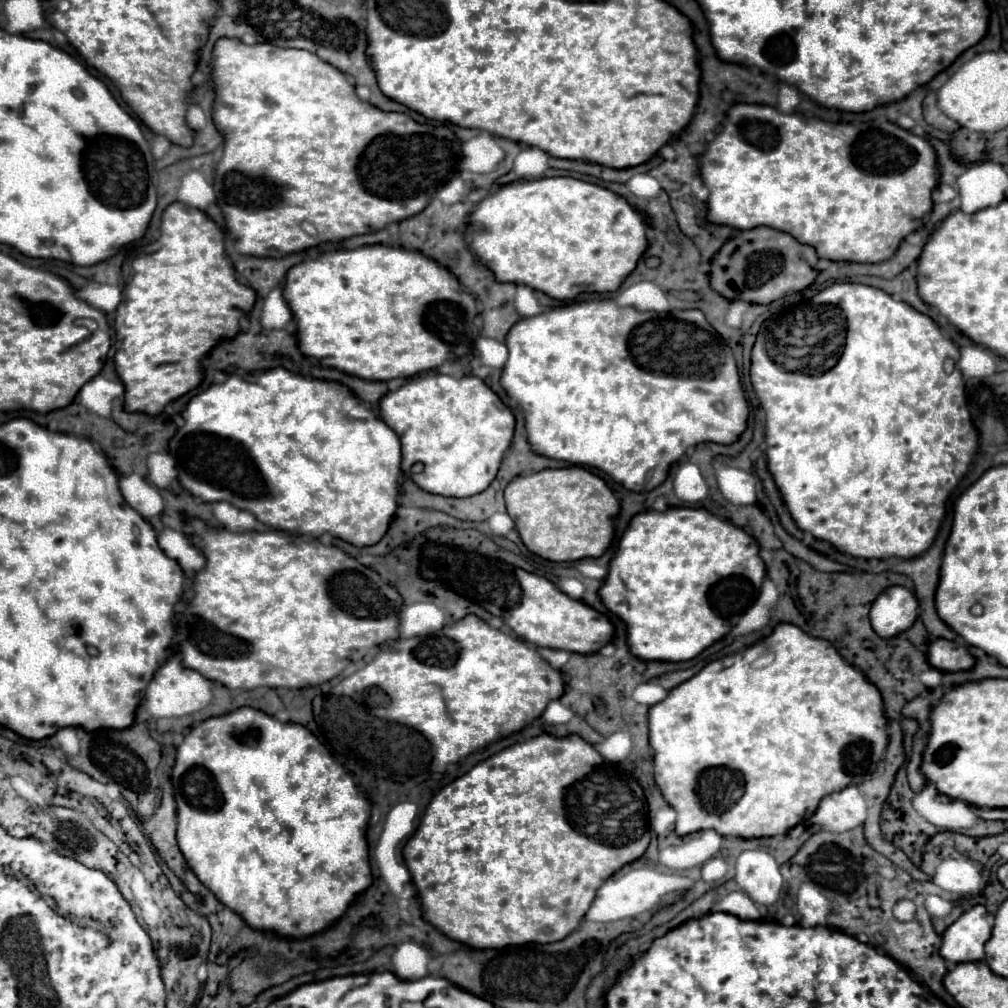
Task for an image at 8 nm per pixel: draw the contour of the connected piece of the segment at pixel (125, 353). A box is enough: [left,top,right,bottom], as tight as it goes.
[114,202,256,416]

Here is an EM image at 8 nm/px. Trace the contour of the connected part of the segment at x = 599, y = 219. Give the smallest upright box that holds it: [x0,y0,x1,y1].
[464,176,646,300]

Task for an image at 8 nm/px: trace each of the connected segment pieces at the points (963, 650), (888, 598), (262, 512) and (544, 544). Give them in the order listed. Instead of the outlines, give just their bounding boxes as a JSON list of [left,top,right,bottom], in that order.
[[926,638,974,672],[870,586,918,638],[170,368,400,548],[504,466,620,562]]

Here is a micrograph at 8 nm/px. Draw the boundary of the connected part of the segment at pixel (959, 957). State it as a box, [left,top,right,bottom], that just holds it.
[940,904,994,964]

